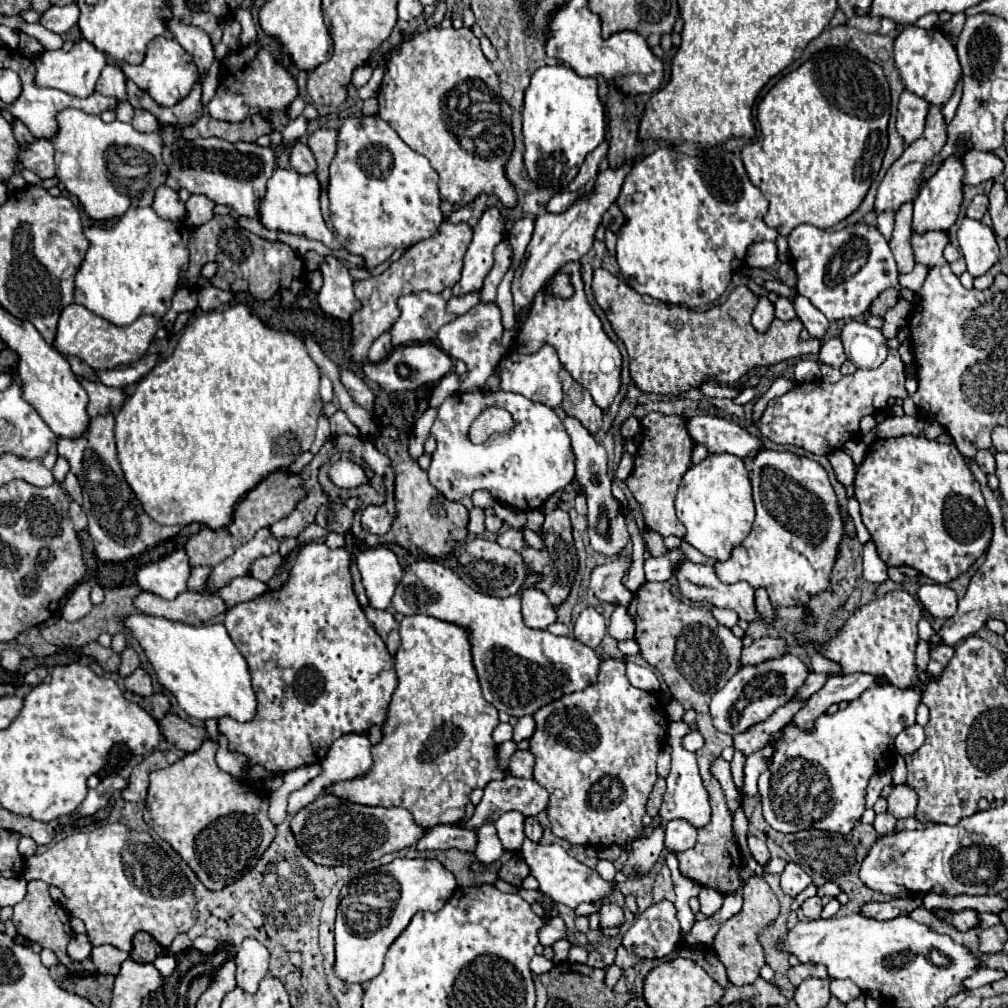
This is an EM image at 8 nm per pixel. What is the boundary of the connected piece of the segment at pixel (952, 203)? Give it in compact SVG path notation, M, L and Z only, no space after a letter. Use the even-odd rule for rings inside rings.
M961 141L957 145L957 151L949 155L941 167L935 171L935 175L923 185L919 191L919 197L913 203L913 231L925 233L925 231L943 231L949 229L959 213L961 213L961 203L963 203L963 177L965 177L965 165L963 165L963 155L969 153L973 145L969 141Z

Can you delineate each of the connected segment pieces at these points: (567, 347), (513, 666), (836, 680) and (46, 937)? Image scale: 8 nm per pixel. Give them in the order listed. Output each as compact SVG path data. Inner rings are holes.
M567 263L561 271L571 275L575 295L571 299L559 299L553 297L545 287L535 297L531 313L515 337L515 351L519 355L531 355L537 353L543 345L551 345L557 351L561 365L571 373L571 377L591 393L599 409L607 411L621 387L621 353L617 345L605 335L599 317L587 303L579 263Z
M421 559L407 567L393 607L403 615L427 615L467 631L473 665L483 689L483 697L499 711L515 717L533 715L537 707L559 699L561 695L583 691L597 681L601 659L597 653L573 637L555 637L549 631L537 631L523 623L521 595L541 581L539 573L529 573L523 589L507 599L489 597L473 591L459 575L439 561Z
M849 673L849 675L827 677L827 683L807 699L807 703L793 715L789 725L799 727L803 731L811 731L815 719L823 715L829 705L841 703L841 701L849 703L857 699L863 691L883 685L885 681L887 681L885 677L877 677L869 673Z
M33 879L27 883L27 893L25 893L25 899L19 901L15 907L15 913L13 913L13 923L17 927L17 933L23 935L25 939L33 941L33 943L39 943L41 947L45 949L51 949L57 957L59 957L59 963L65 965L71 973L75 975L93 975L95 973L95 967L93 967L93 961L87 959L83 963L71 963L71 959L67 957L67 943L71 941L73 937L73 929L69 925L69 913L57 905L51 895L49 895L49 885L45 881L39 881L39 879Z

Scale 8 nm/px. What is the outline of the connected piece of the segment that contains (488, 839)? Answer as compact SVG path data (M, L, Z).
M485 823L483 827L477 829L477 837L479 837L479 845L475 851L475 857L483 863L493 863L503 855L503 847L501 841L497 839L497 831L491 823Z

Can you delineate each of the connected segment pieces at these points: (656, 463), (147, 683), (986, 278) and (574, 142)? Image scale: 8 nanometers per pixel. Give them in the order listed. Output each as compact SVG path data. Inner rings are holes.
M649 413L641 419L641 425L647 429L643 441L639 443L639 451L635 457L635 469L627 479L627 487L637 499L637 503L643 509L643 519L647 527L653 527L655 531L661 531L661 535L685 535L683 523L675 515L675 495L679 489L679 483L689 469L693 441L687 435L685 417L671 415L665 417L661 413Z
M137 669L133 675L125 677L123 681L125 689L135 693L135 695L141 695L141 697L147 697L153 693L153 687L151 687L151 677L143 671L143 669Z
M1000 262L996 263L985 275L974 278L974 288L978 290L984 290L990 287L994 282L995 276L1001 272L1000 268Z
M567 65L541 67L533 73L525 89L521 117L525 137L523 159L529 179L551 191L567 185L577 175L587 153L605 139L605 107L597 95L597 79L581 77Z

